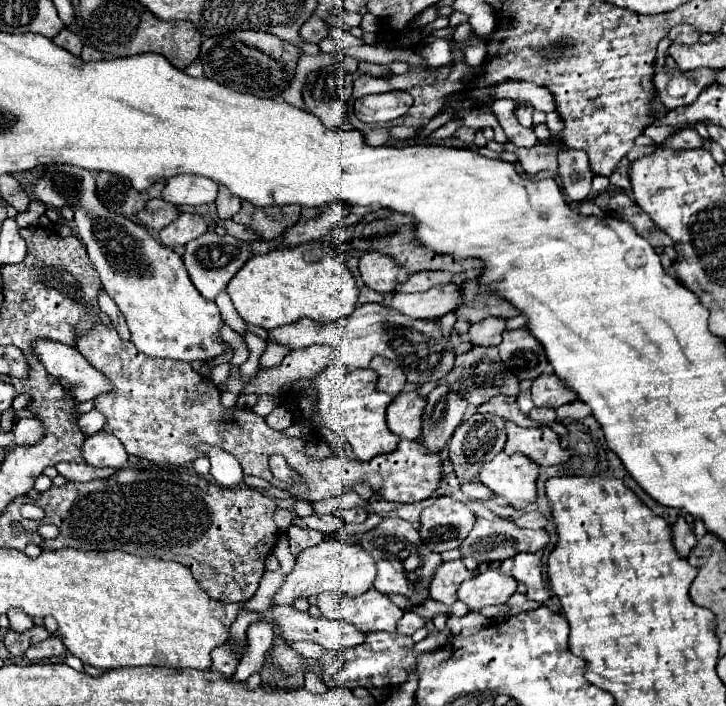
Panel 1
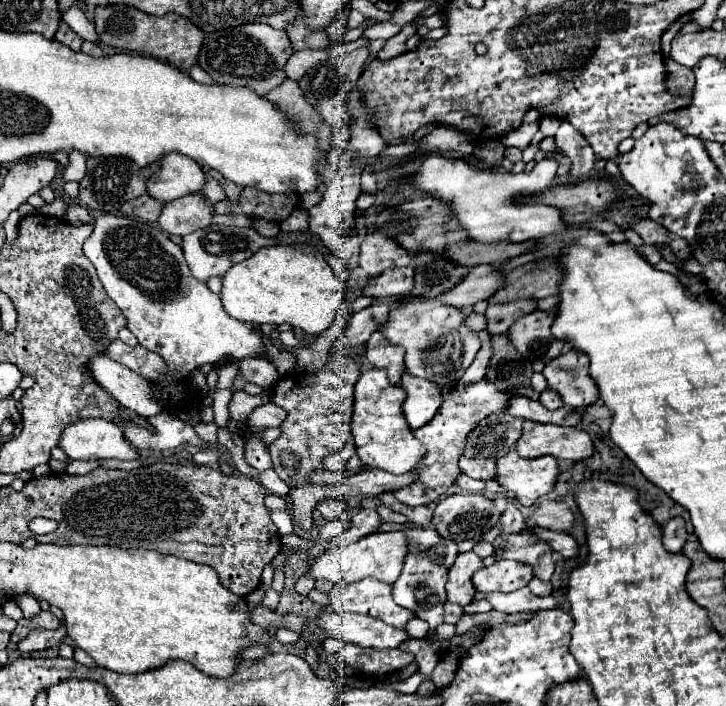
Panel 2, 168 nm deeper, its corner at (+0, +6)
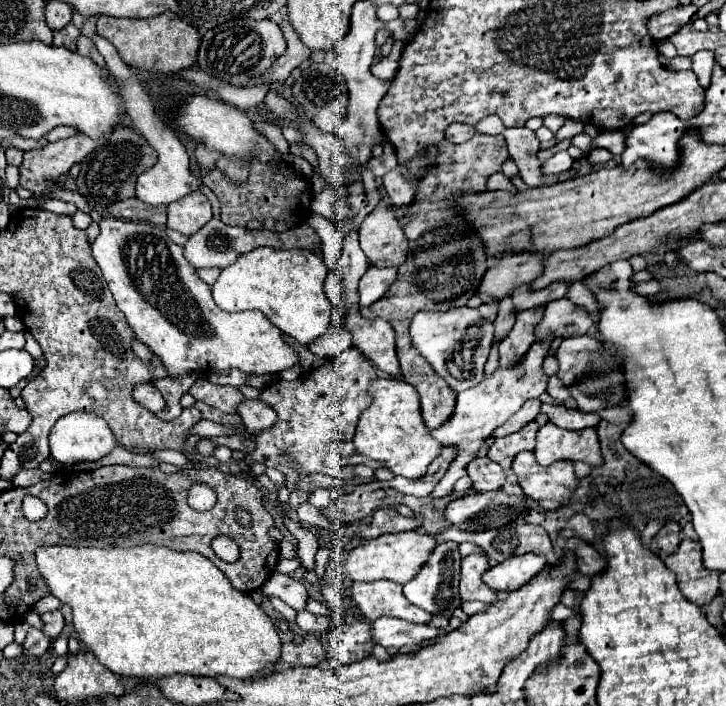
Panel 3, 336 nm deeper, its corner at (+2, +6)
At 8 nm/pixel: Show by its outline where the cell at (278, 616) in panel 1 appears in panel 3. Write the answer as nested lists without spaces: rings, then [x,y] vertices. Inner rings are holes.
[[[378,618],[372,624],[372,638],[384,646],[400,650],[404,646],[418,646],[424,640],[432,640],[440,634],[440,628],[432,628],[428,624],[404,622],[398,618]]]

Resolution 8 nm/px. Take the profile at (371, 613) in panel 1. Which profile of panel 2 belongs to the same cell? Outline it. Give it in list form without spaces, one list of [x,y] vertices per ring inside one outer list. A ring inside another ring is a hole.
[[[364,578],[360,582],[354,582],[354,584],[334,584],[332,590],[330,590],[330,602],[332,602],[332,608],[336,612],[358,612],[358,614],[368,614],[372,618],[380,618],[384,620],[386,624],[394,626],[394,628],[404,628],[406,622],[410,618],[414,618],[412,610],[404,610],[402,606],[398,606],[394,600],[392,600],[392,592],[390,592],[390,584],[384,584],[384,582],[376,582],[374,578]]]

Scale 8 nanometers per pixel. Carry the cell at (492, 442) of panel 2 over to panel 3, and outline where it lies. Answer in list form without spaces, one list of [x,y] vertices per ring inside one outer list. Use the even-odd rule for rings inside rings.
[[[488,456],[486,458],[474,458],[470,462],[470,466],[466,466],[466,470],[468,470],[468,476],[474,482],[476,492],[498,490],[498,488],[502,488],[504,480],[506,480],[502,466],[492,462]]]

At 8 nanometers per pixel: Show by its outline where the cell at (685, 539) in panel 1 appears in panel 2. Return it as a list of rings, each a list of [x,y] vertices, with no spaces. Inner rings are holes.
[[[676,516],[676,518],[670,518],[664,526],[664,548],[668,552],[680,552],[682,546],[686,544],[688,540],[688,532],[686,532],[686,522],[682,516]]]

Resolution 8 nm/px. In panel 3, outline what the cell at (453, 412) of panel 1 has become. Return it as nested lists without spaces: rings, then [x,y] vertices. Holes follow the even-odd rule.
[[[512,292],[510,294],[506,294],[502,300],[500,300],[500,304],[498,304],[498,316],[496,316],[496,322],[494,322],[494,326],[496,326],[496,340],[498,338],[504,338],[508,332],[510,332],[510,328],[514,326],[514,320],[516,320],[516,308],[514,308],[514,304],[512,304]]]

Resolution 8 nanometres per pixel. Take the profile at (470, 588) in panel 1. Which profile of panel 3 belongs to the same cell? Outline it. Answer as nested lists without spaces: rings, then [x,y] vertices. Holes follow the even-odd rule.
[[[538,554],[514,556],[494,568],[490,568],[482,576],[482,580],[498,592],[512,592],[512,590],[518,590],[518,586],[524,586],[540,570],[544,570],[546,564],[548,564],[548,558],[538,556]]]

